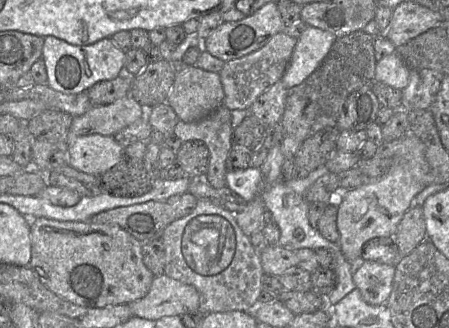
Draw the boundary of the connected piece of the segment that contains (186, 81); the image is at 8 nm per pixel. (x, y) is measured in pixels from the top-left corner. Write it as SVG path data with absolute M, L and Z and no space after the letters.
M192 65L176 72L167 103L181 121L195 122L223 105L223 98L219 74Z

